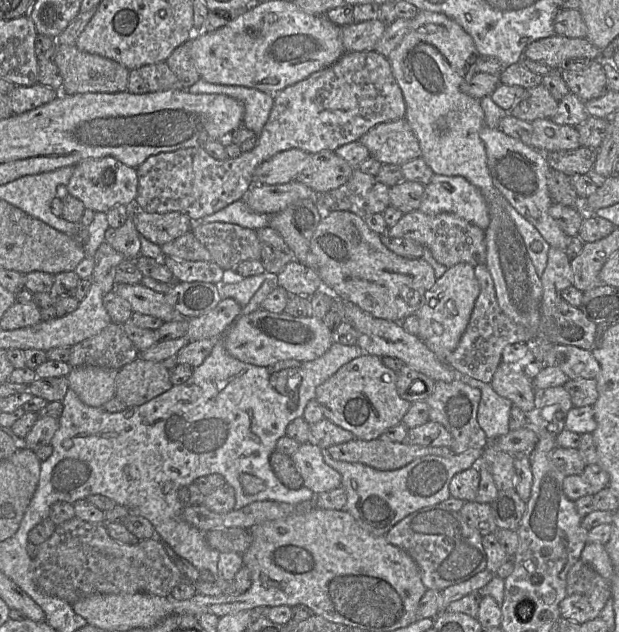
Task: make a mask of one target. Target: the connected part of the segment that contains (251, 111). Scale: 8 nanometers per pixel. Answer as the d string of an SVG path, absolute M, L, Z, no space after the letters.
M202 78L188 90L194 94L223 94L240 101L244 105L243 126L257 136L265 126L274 105L275 94L243 86L213 84Z

